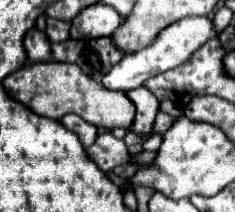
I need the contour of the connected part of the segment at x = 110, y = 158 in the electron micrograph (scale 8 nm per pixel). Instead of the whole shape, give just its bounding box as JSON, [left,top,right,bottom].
[86,132,130,172]

